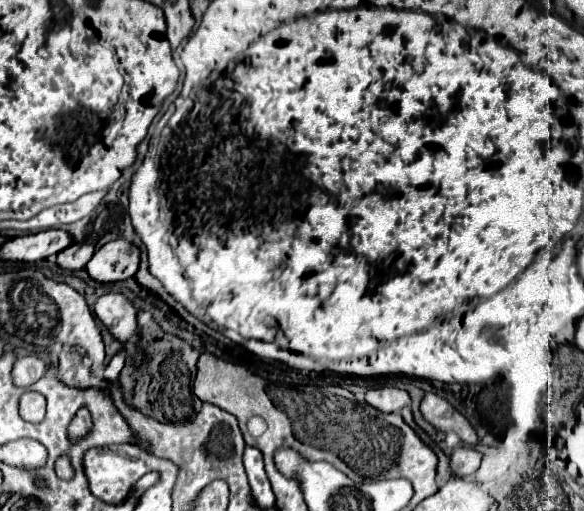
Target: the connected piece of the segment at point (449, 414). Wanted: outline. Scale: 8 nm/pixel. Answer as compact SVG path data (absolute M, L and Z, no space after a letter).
M425 394L421 402L421 414L439 432L455 432L463 444L477 444L477 434L467 418L463 418L447 400L439 398L437 394Z

